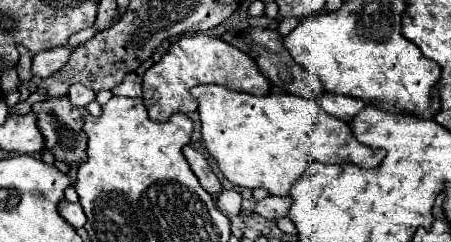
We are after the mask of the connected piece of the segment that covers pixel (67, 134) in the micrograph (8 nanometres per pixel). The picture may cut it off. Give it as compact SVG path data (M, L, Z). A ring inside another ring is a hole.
M68 97L38 101L32 105L32 111L38 115L38 127L46 139L46 149L68 165L80 165L80 161L86 159L86 133L82 131L82 123L88 113L74 107Z

